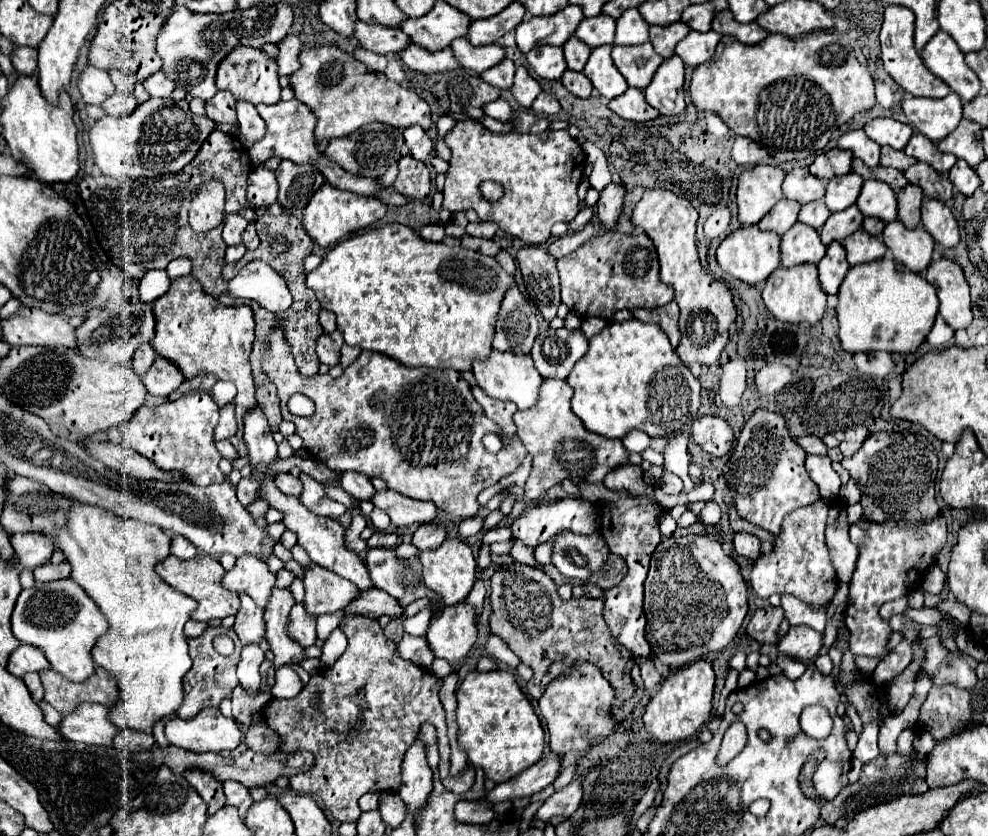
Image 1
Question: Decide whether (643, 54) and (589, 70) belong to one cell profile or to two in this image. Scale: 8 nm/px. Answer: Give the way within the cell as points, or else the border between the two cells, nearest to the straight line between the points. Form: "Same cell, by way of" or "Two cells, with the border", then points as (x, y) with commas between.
Two cells, with the border (613, 46), (611, 56), (614, 60), (614, 65), (624, 76), (629, 88)

